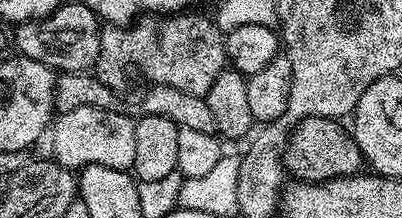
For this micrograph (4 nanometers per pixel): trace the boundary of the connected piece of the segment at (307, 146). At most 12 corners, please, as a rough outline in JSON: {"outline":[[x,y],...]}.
{"outline":[[306,116],[282,149],[295,181],[363,171],[353,135],[332,116]]}

